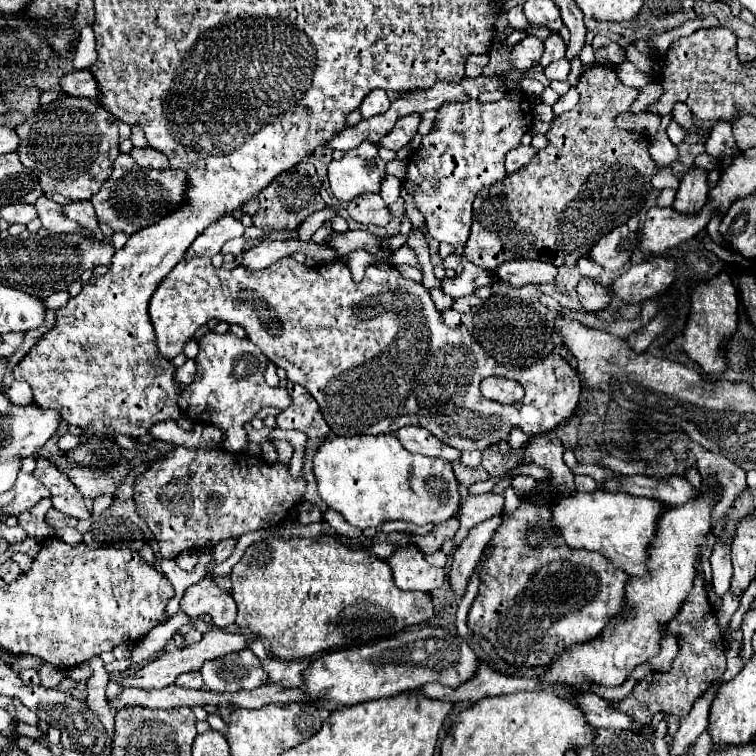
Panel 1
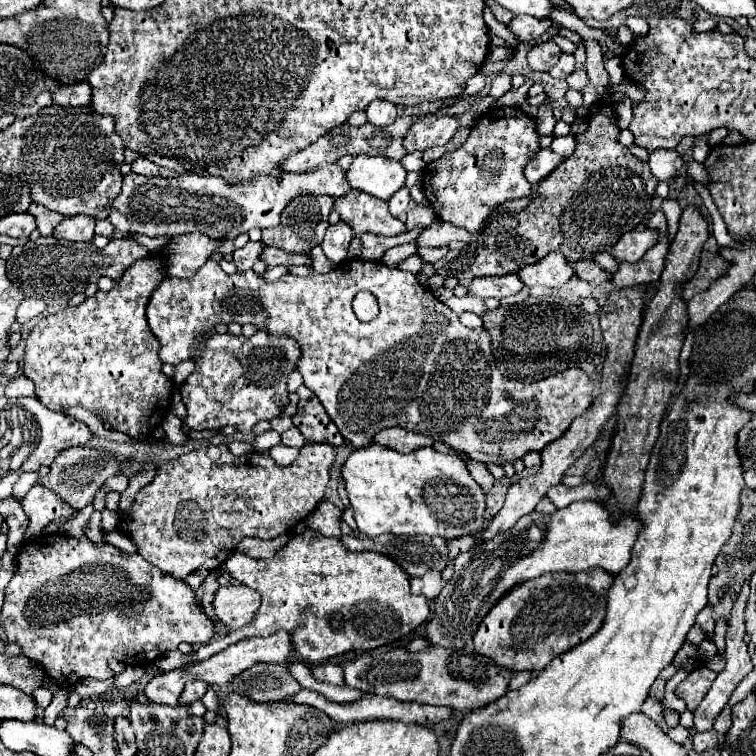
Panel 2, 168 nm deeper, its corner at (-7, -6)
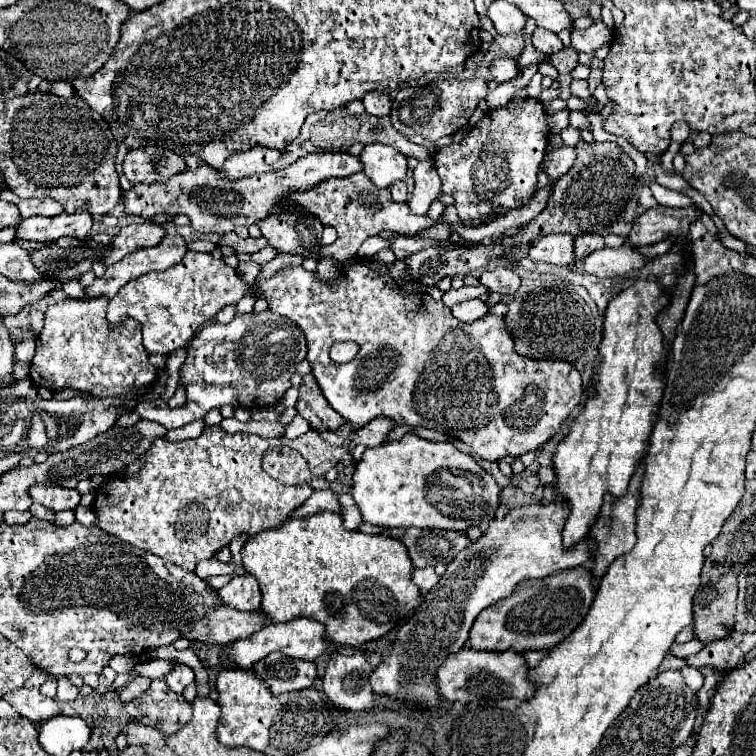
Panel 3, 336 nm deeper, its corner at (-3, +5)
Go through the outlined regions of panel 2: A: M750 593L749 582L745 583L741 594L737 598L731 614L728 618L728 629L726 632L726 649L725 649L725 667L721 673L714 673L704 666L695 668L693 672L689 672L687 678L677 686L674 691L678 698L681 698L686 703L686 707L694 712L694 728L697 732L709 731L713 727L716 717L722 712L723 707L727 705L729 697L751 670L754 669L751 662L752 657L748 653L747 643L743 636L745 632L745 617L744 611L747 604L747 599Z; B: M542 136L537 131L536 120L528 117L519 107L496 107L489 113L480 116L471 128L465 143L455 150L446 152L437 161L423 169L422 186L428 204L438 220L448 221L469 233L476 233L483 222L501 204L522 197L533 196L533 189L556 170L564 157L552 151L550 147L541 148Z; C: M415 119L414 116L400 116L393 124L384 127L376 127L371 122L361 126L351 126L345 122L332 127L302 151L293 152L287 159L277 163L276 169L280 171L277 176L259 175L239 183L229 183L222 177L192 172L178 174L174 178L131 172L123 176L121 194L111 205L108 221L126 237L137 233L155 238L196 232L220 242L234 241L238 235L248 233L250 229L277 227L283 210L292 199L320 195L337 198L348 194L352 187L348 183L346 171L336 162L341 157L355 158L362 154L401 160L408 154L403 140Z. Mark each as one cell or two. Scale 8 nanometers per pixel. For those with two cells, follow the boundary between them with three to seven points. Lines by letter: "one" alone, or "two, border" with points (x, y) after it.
A: two, border (718, 674), (697, 704), (694, 712)
B: two, border (542, 148), (523, 169), (524, 177), (533, 188)
C: two, border (335, 162), (321, 163), (298, 173), (280, 172)

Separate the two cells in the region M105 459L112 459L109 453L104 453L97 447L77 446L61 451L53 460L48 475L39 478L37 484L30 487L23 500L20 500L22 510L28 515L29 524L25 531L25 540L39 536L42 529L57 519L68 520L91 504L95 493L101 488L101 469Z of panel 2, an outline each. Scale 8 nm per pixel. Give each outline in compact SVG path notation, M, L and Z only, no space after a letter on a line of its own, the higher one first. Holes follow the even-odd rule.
M70 447L69 450L61 451L60 455L57 455L50 466L49 474L39 478L39 485L57 493L61 499L78 512L87 504L91 504L94 501L95 493L102 490L101 469L103 469L105 459L112 459L112 457L97 447Z
M37 484L30 487L23 500L20 500L22 510L28 515L29 524L25 531L25 540L39 536L42 529L57 519L68 520L76 514L68 503L57 493Z

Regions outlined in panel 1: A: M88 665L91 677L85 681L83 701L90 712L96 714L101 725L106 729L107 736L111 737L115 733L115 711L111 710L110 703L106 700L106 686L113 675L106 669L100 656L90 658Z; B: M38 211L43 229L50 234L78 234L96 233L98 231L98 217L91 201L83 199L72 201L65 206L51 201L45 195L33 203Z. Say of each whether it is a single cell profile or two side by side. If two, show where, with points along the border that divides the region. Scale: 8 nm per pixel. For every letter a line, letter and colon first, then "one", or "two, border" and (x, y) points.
A: one
B: two, border (64, 206), (63, 212), (70, 219), (75, 220), (89, 231)

